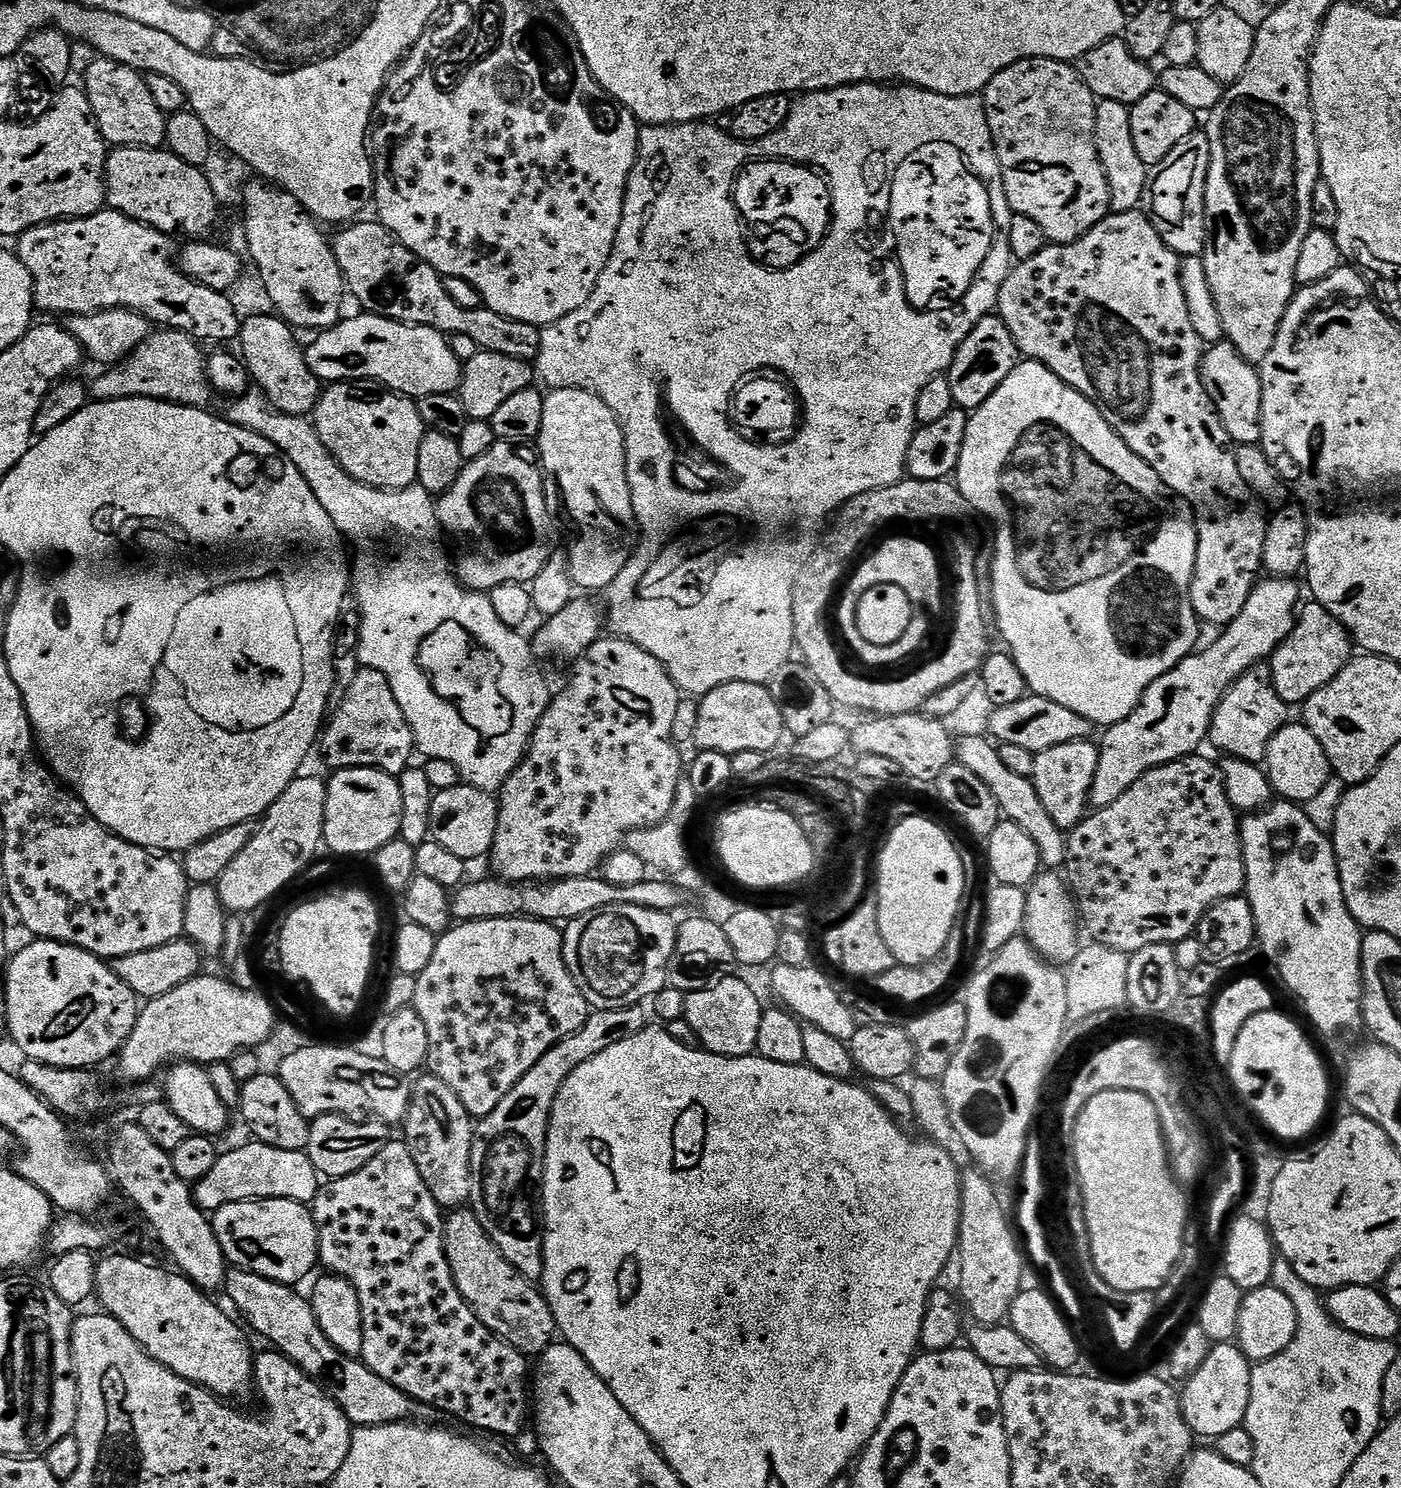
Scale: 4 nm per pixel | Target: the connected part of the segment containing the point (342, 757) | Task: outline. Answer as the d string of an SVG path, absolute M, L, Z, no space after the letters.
M361 667L347 684L348 689L340 700L340 709L331 713L319 737L318 752L324 755L332 770L377 768L399 777L413 763L414 741L412 727L406 722L386 678L378 674L378 670Z

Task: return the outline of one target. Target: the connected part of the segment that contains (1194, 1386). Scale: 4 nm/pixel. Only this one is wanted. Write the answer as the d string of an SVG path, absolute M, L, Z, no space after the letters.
M1235 1343L1213 1345L1206 1362L1188 1378L1181 1391L1183 1416L1193 1435L1215 1440L1227 1431L1241 1427L1249 1408L1251 1377L1251 1361Z

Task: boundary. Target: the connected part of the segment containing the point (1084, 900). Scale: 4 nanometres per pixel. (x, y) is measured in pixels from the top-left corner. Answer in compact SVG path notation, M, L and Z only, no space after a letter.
M1204 754L1184 756L1180 760L1163 764L1160 768L1151 768L1145 776L1138 778L1138 782L1134 782L1134 786L1130 786L1126 790L1126 794L1122 794L1122 798L1110 802L1110 806L1097 808L1091 814L1085 816L1084 821L1077 828L1071 829L1067 833L1067 838L1068 853L1062 868L1066 873L1068 886L1072 889L1072 897L1076 899L1083 931L1087 935L1089 932L1095 943L1106 946L1110 950L1131 954L1142 950L1142 946L1158 946L1159 944L1175 946L1182 938L1193 935L1199 929L1200 920L1212 909L1212 905L1239 896L1246 888L1244 851L1240 845L1238 813L1226 794L1221 765L1219 763L1215 764L1212 760L1207 760Z

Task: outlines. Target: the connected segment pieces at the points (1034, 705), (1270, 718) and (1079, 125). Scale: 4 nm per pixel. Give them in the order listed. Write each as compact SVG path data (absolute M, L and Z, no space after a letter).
M1025 694L1018 702L1002 706L991 713L987 731L993 741L1010 746L1022 746L1031 752L1050 750L1050 746L1062 746L1066 742L1087 740L1094 732L1094 726L1082 714L1074 714L1066 706L1054 702L1051 696Z
M1267 663L1256 664L1224 693L1212 719L1210 744L1218 751L1225 752L1225 757L1260 764L1268 752L1270 738L1274 738L1274 734L1289 723L1288 712L1289 705L1284 703L1272 681L1271 667Z
M1030 58L1029 60L1018 62L1006 70L1002 70L984 87L982 99L988 125L992 131L992 141L998 154L1000 173L1004 183L1004 193L1008 199L1008 205L1011 206L1015 215L1034 218L1034 222L1038 222L1038 226L1042 226L1042 234L1045 241L1053 244L1074 243L1079 236L1085 236L1094 225L1102 222L1104 217L1109 215L1112 207L1112 195L1110 194L1110 186L1108 185L1108 179L1104 173L1104 167L1100 161L1098 146L1096 145L1096 106L1098 101L1090 90L1090 86L1086 86L1086 82L1082 82L1082 78L1076 73L1075 67L1069 61L1051 60L1050 58Z

